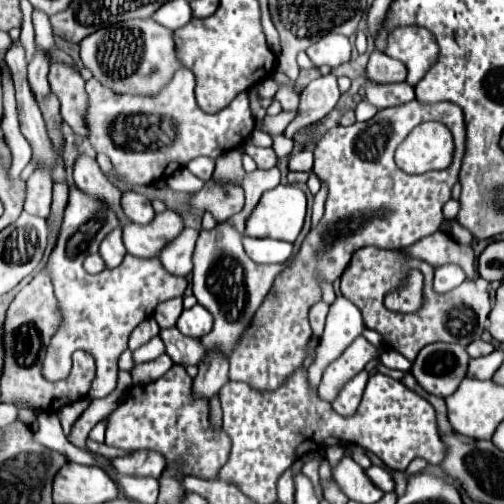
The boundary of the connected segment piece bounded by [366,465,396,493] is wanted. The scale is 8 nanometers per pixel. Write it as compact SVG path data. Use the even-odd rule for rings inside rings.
M370 467L370 469L366 469L366 473L368 473L368 477L374 481L374 485L378 485L382 491L386 491L386 493L390 493L390 491L394 491L394 479L392 479L392 475L384 469L384 467Z

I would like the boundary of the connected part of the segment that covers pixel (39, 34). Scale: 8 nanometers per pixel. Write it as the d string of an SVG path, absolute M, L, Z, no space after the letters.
M34 11L34 29L36 29L36 45L42 49L54 49L54 33L48 17L42 11Z

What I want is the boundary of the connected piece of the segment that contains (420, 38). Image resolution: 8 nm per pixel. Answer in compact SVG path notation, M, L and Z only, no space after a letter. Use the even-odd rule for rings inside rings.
M398 27L388 35L386 55L400 59L408 69L408 79L412 87L428 73L430 65L438 61L438 43L428 29L420 27Z

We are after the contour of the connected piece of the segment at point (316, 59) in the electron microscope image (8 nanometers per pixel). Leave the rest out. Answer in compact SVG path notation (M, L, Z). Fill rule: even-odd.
M328 33L318 43L310 45L306 49L306 53L308 53L308 57L316 69L322 65L338 67L350 59L352 45L350 45L350 39L346 35Z

